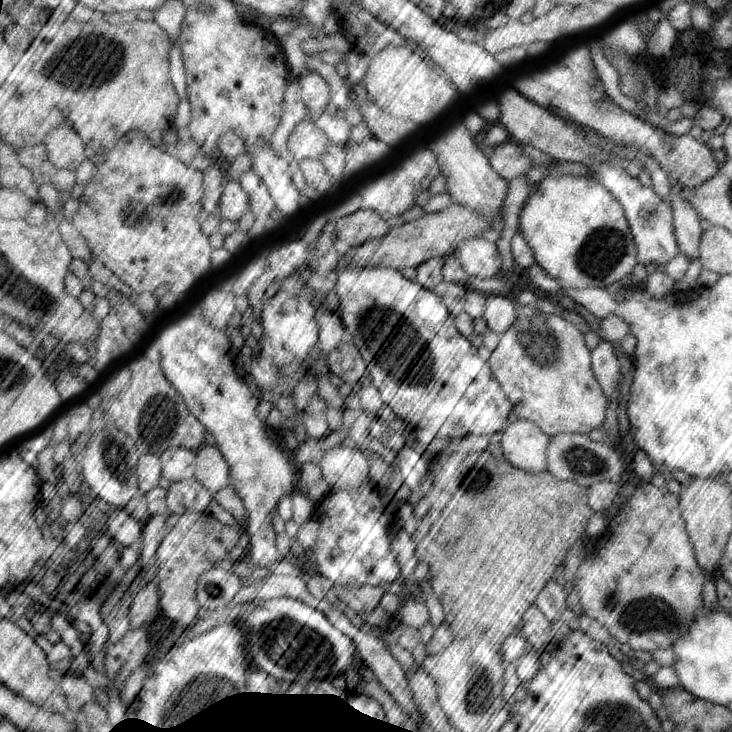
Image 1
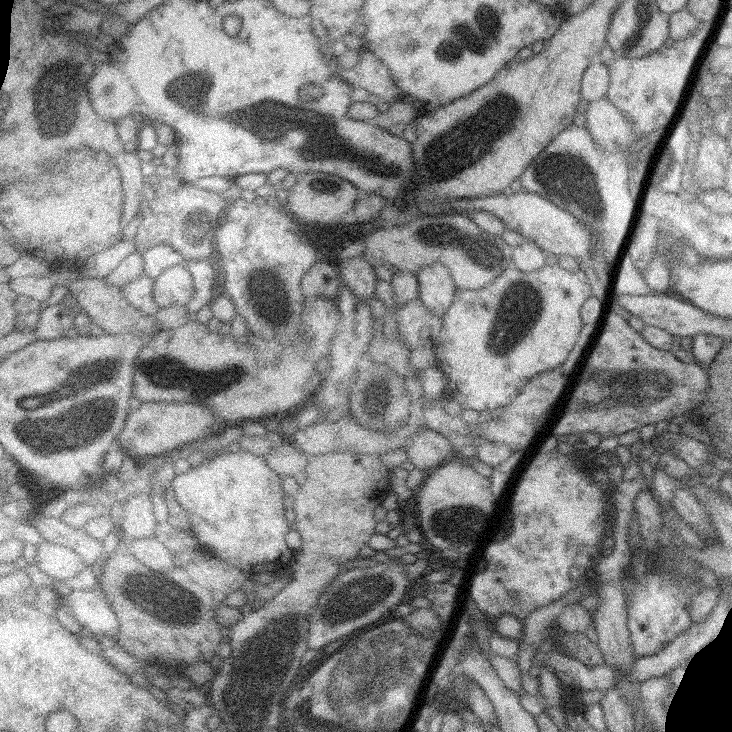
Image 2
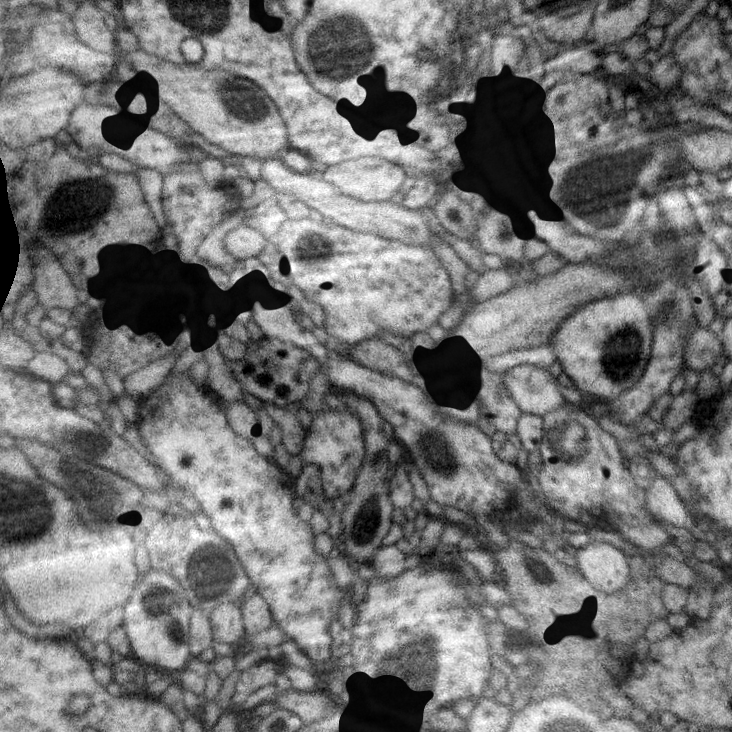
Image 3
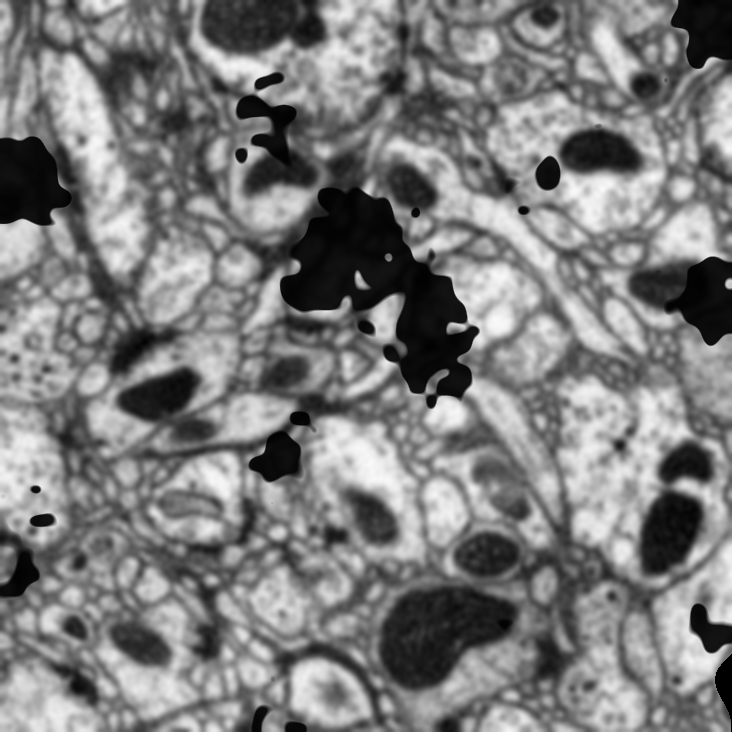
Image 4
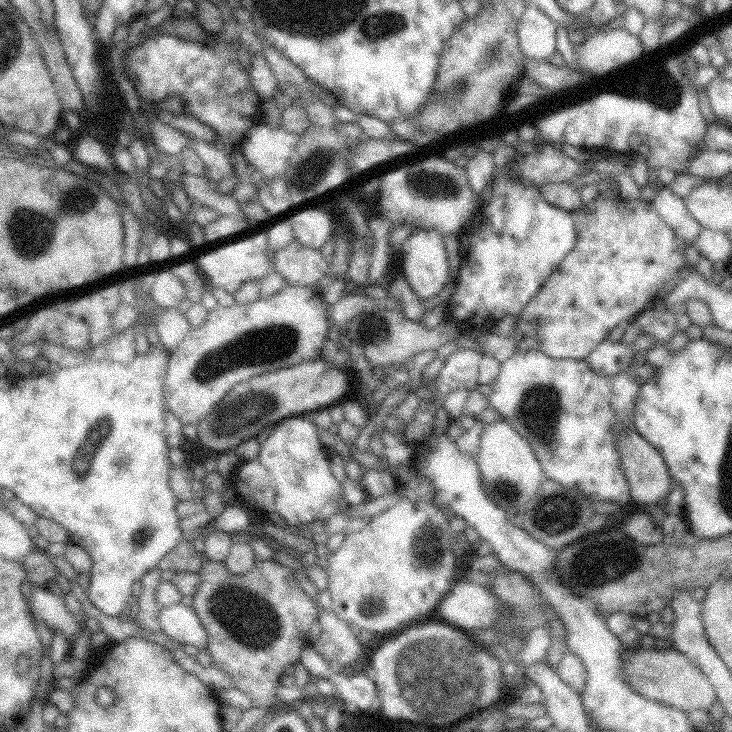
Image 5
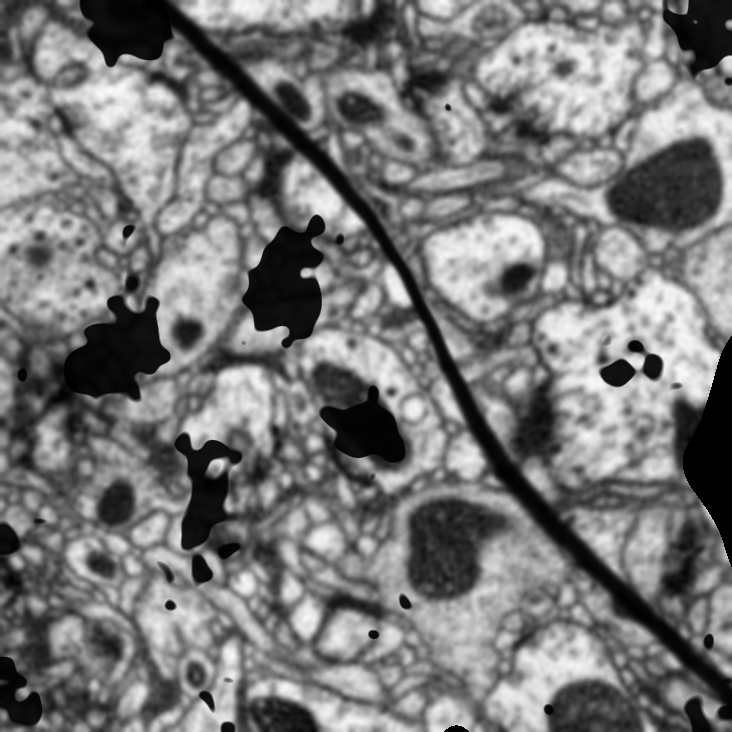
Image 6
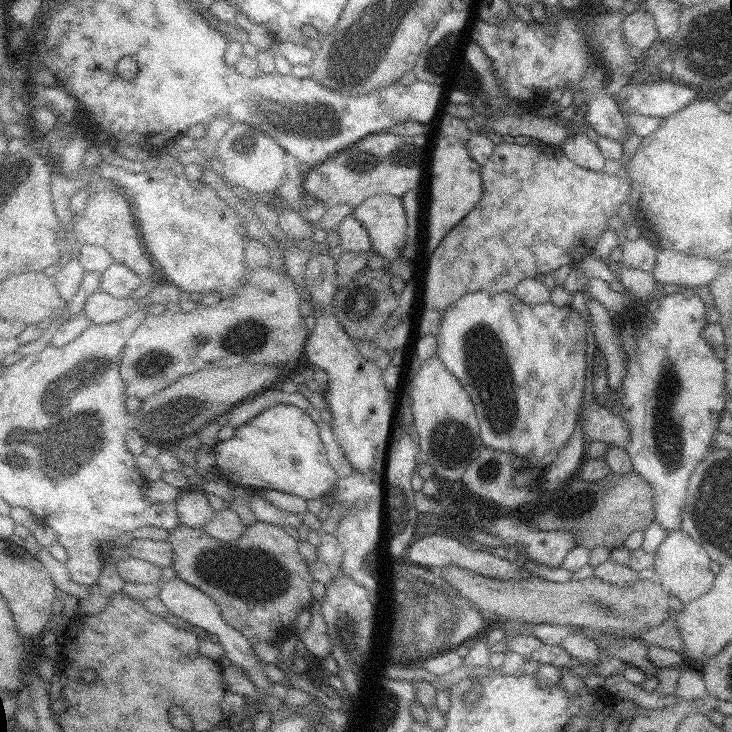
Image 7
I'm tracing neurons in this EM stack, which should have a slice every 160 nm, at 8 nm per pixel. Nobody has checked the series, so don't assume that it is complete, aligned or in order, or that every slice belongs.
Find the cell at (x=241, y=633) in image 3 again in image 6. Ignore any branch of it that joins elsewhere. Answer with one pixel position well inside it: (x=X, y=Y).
(x=152, y=531)

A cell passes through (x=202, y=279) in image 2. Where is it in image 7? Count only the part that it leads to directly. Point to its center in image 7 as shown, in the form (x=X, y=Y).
(x=40, y=437)

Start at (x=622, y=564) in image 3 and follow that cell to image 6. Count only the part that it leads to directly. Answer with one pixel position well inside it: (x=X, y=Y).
(x=468, y=455)

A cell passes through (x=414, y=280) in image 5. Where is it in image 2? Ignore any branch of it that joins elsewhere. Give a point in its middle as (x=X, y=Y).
(x=438, y=288)

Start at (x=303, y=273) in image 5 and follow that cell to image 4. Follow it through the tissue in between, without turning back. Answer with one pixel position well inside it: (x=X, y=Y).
(x=219, y=300)

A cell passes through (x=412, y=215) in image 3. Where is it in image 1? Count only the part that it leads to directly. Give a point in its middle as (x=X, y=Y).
(x=473, y=183)

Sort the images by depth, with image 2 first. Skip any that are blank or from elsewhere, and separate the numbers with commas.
2, 7, 5, 4, 6, 1, 3

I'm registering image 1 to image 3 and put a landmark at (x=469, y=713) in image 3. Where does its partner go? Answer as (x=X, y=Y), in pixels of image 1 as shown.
(x=400, y=609)

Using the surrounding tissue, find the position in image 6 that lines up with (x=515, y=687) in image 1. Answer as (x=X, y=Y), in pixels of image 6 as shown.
(x=503, y=689)

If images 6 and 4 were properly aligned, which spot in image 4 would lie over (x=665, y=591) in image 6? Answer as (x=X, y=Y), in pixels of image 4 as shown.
(x=669, y=659)

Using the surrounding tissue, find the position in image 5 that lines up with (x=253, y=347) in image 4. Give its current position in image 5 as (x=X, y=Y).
(x=323, y=302)

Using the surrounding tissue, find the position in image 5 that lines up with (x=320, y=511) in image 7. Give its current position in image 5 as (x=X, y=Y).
(x=320, y=541)

